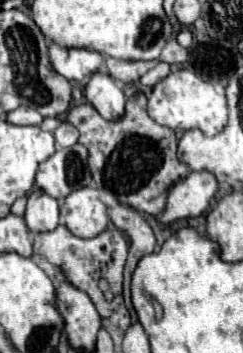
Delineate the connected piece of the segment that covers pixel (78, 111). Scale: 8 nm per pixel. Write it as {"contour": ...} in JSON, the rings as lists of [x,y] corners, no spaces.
{"contour":[[[136,92],[126,106],[122,120],[106,122],[92,104],[74,106],[66,120],[80,132],[78,142],[88,148],[88,166],[96,188],[112,192],[122,204],[152,216],[164,210],[168,188],[188,174],[188,166],[176,156],[178,140],[174,130],[160,126],[148,116],[148,98]]]}

